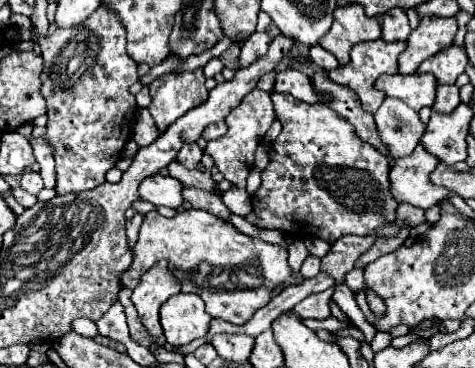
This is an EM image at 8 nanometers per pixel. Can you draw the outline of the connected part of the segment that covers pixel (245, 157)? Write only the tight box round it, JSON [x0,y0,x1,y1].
[205,88,275,216]

